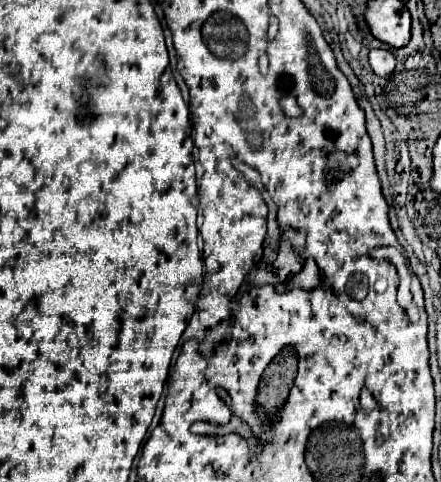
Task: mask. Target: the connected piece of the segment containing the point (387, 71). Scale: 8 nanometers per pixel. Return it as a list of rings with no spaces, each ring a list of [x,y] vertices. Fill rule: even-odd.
[[[371,50],[369,52],[369,64],[377,76],[391,76],[397,60],[395,60],[391,50]]]

